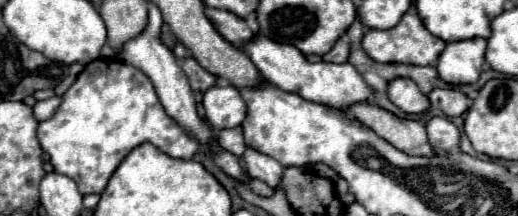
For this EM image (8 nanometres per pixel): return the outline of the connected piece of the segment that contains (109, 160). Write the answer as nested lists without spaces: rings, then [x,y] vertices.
[[[118,59],[88,63],[64,93],[54,117],[38,125],[38,139],[50,155],[54,171],[74,179],[82,195],[102,193],[120,161],[146,141],[174,159],[192,159],[198,151],[198,143],[164,113],[152,81],[140,69]]]

